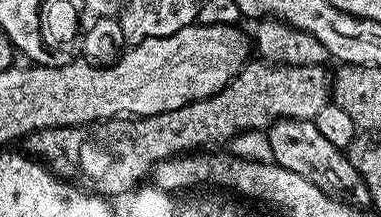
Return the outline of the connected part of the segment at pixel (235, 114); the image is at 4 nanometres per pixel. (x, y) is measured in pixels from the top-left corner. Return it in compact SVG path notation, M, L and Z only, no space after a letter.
M270 60L247 61L240 73L220 92L208 96L204 100L196 100L184 108L176 108L172 112L153 114L147 118L123 116L108 118L104 122L88 122L84 126L57 126L44 128L26 135L24 139L25 153L35 157L39 162L50 167L50 171L73 182L75 186L87 194L129 195L135 188L143 185L153 175L154 169L161 162L171 158L185 156L203 148L214 148L217 142L229 143L231 139L245 130L265 131L271 124L281 118L313 119L332 98L332 74L325 65L321 66L283 66Z

